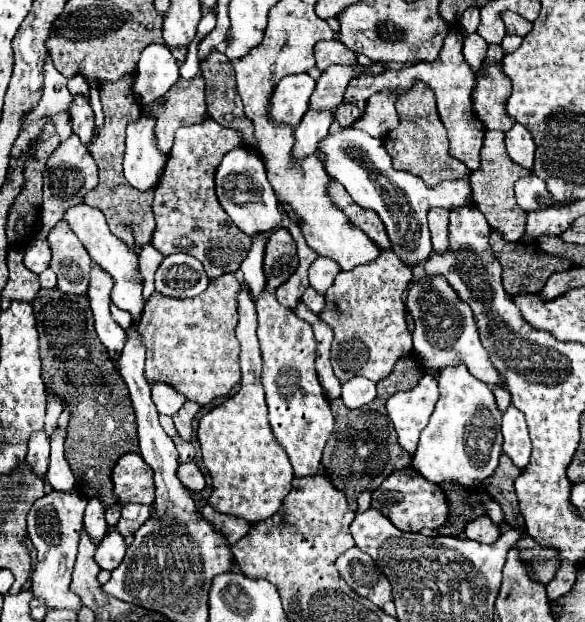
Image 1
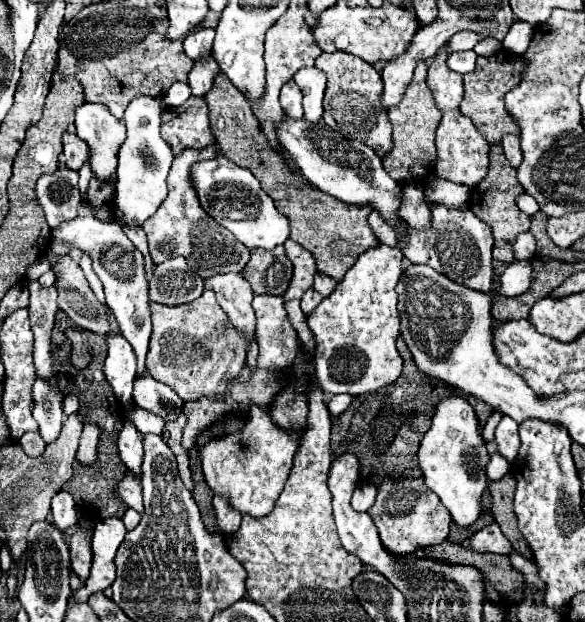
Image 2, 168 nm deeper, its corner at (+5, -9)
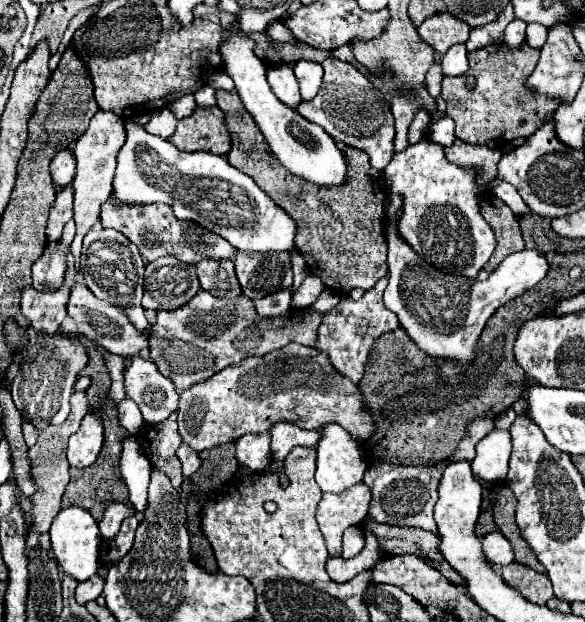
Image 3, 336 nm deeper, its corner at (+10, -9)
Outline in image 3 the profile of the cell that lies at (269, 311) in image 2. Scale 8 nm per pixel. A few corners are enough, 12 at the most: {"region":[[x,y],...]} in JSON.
{"region":[[291,291],[253,299],[261,319],[289,313]]}

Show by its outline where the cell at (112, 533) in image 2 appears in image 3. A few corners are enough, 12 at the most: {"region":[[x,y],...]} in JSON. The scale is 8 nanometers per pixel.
{"region":[[93,575],[79,583],[75,591],[77,603],[85,605],[103,593],[105,579]]}

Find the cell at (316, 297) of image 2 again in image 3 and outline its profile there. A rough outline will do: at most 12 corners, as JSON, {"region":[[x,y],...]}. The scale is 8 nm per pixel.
{"region":[[307,275],[293,293],[293,307],[307,309],[325,289],[319,277]]}

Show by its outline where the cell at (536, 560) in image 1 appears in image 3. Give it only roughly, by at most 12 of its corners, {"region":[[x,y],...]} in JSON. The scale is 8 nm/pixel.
{"region":[[365,519],[383,553],[417,555],[451,583],[465,587],[437,551],[439,535]]}

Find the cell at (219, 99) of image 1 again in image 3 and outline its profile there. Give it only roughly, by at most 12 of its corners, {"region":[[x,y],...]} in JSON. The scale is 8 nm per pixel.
{"region":[[217,89],[227,161],[295,223],[295,247],[335,293],[387,275],[385,179],[345,147],[347,183],[289,175]]}

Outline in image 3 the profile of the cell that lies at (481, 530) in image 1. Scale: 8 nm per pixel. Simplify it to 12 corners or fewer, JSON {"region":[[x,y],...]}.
{"region":[[499,531],[481,539],[493,565],[513,563],[513,547]]}

